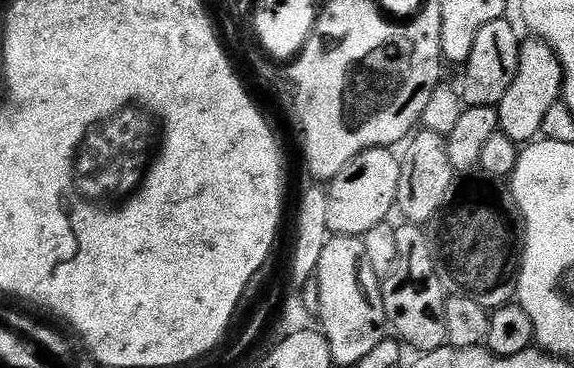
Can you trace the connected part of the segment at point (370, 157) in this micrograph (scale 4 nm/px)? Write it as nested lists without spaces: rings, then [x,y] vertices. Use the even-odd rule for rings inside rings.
[[[374,147],[363,151],[353,159],[335,179],[329,180],[330,204],[324,207],[324,223],[331,227],[334,235],[356,235],[364,237],[376,225],[391,218],[390,210],[395,210],[400,185],[402,160],[393,150]]]

